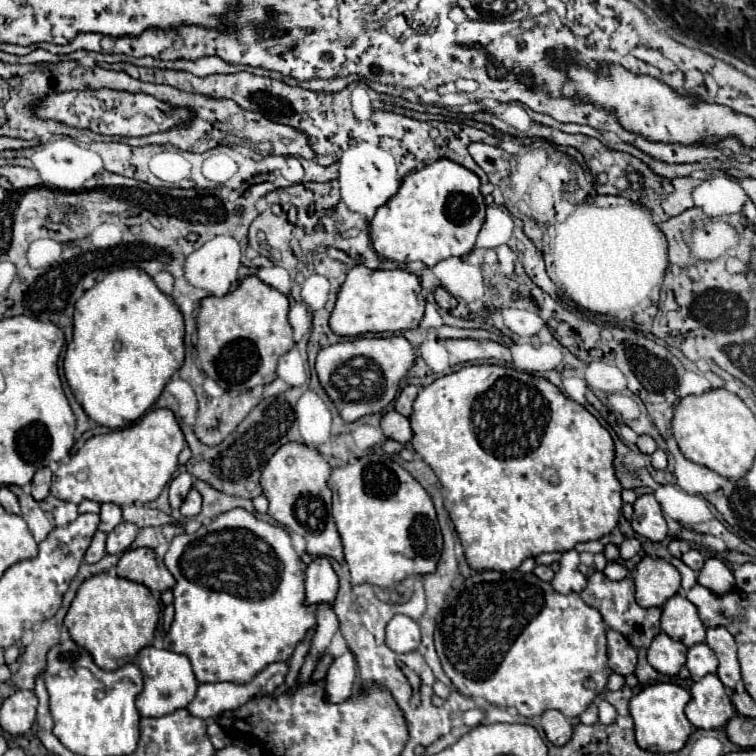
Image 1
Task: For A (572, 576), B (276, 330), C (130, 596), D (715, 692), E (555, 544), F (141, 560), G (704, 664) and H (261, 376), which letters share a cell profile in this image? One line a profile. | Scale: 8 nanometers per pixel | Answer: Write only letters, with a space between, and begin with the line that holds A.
A
B H
C
D
E
F
G

